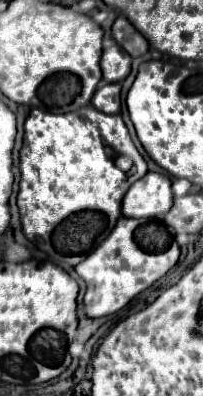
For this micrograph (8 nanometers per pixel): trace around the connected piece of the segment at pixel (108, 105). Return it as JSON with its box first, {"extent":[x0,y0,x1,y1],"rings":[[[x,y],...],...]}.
{"extent":[93,83,121,113],"rings":[[[111,83],[111,85],[101,85],[95,95],[93,95],[93,107],[103,111],[103,113],[119,113],[121,109],[121,99],[119,99],[119,93],[121,93],[121,83]]]}

